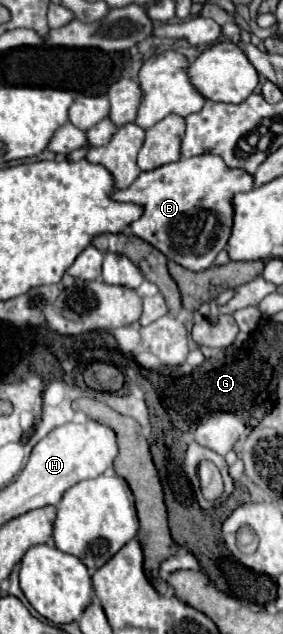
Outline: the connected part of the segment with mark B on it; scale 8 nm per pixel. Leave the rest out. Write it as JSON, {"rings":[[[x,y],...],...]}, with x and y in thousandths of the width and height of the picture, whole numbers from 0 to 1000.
{"rings":[[[707,244],[509,270],[452,298],[410,298],[389,311],[509,330],[502,342],[459,352],[473,371],[544,386],[629,418],[671,427],[714,427],[749,418],[813,374],[820,308],[883,301],[890,295],[890,276],[869,270],[799,263],[770,244]]]}

